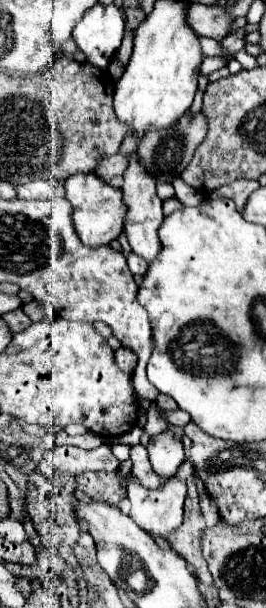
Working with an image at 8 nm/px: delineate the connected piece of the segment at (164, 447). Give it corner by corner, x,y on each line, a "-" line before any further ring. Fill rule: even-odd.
170,429
154,435
148,443
148,455
154,471
162,481
176,475
178,465
184,461
184,449
180,437
176,437

